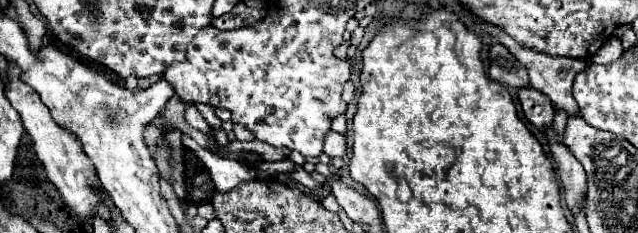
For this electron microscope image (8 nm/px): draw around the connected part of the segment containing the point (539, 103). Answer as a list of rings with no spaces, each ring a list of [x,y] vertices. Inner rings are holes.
[[[525,87],[525,89],[517,89],[517,97],[521,101],[523,113],[525,117],[539,129],[545,129],[547,125],[551,125],[553,121],[553,103],[541,95],[537,89],[533,87]]]

